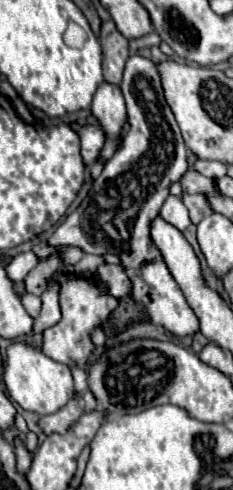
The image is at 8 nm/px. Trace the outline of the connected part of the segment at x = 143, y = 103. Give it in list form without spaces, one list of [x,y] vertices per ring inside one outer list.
[[[130,56],[120,84],[126,106],[130,132],[116,154],[104,164],[102,174],[94,180],[82,204],[56,228],[50,238],[54,246],[78,246],[86,254],[116,254],[122,270],[132,282],[130,298],[150,318],[152,324],[164,326],[174,336],[188,336],[200,330],[198,316],[188,306],[180,286],[168,270],[162,252],[150,236],[150,228],[168,198],[168,190],[188,170],[186,144],[180,128],[168,108],[156,64],[142,56]]]

